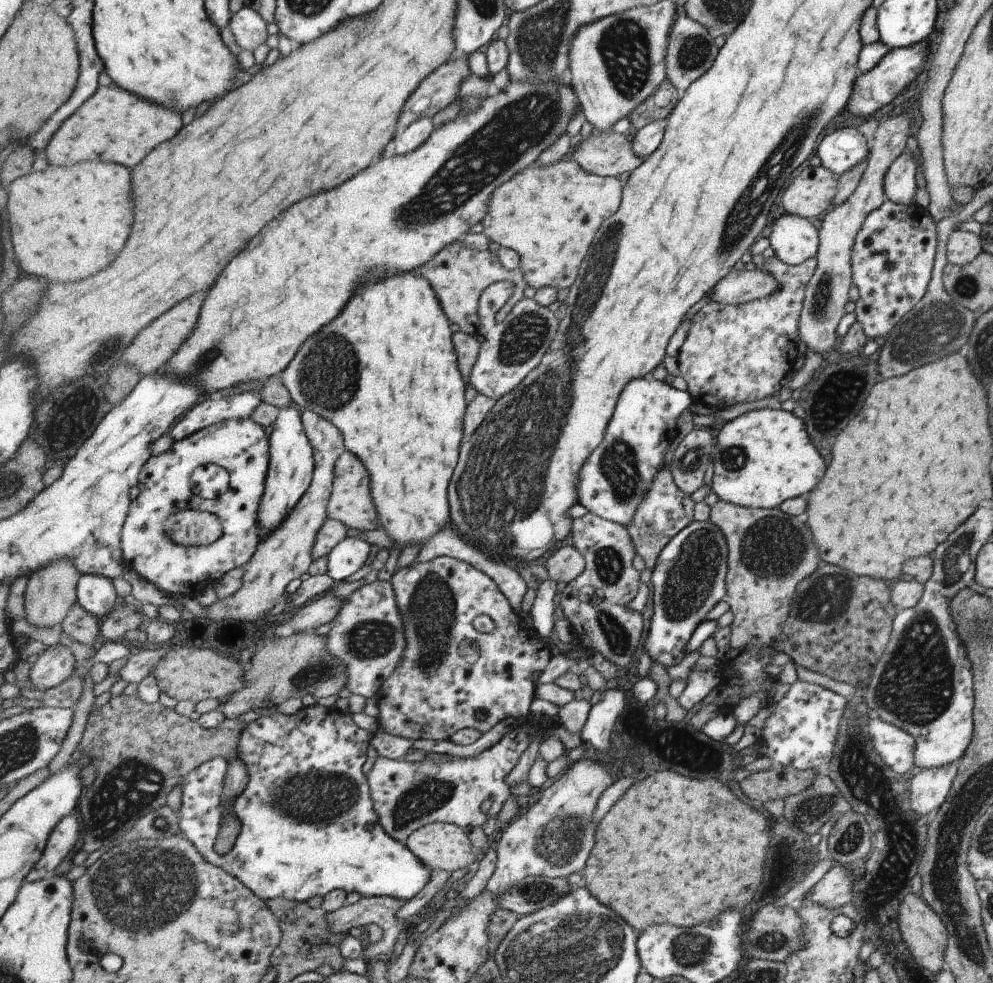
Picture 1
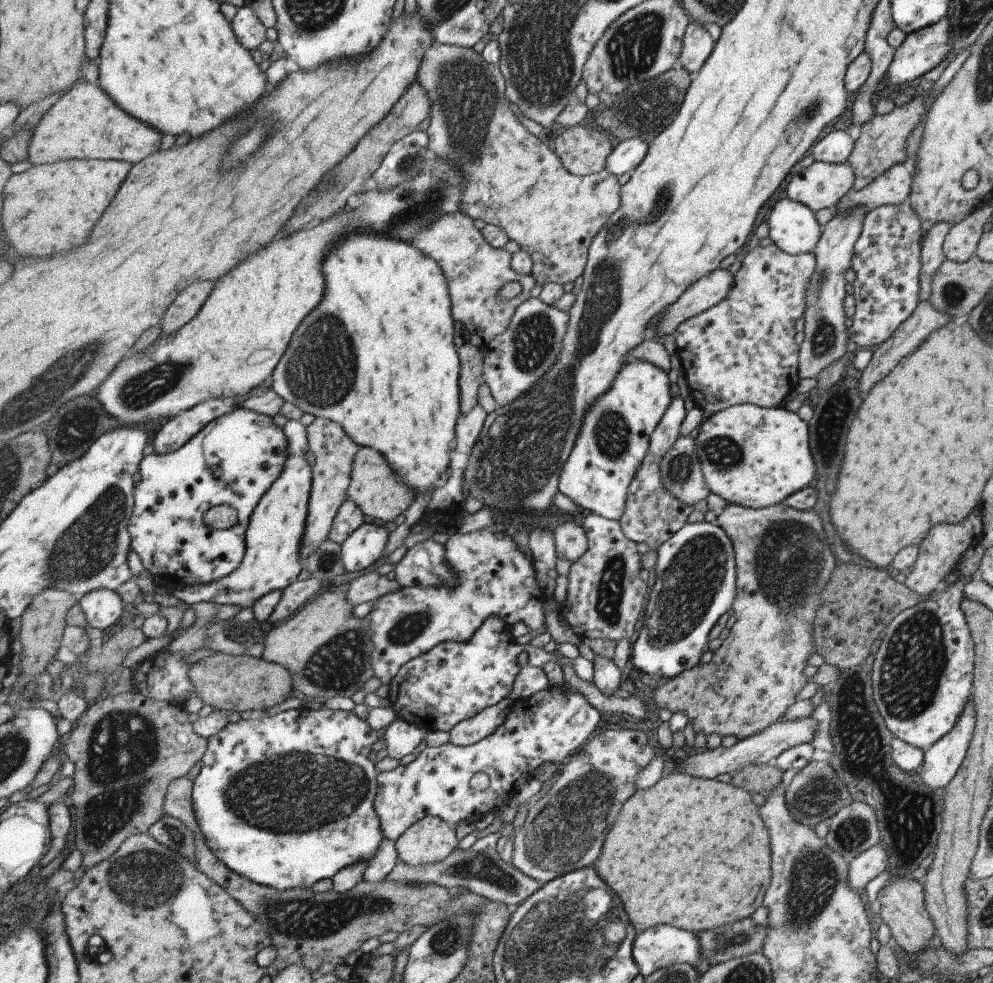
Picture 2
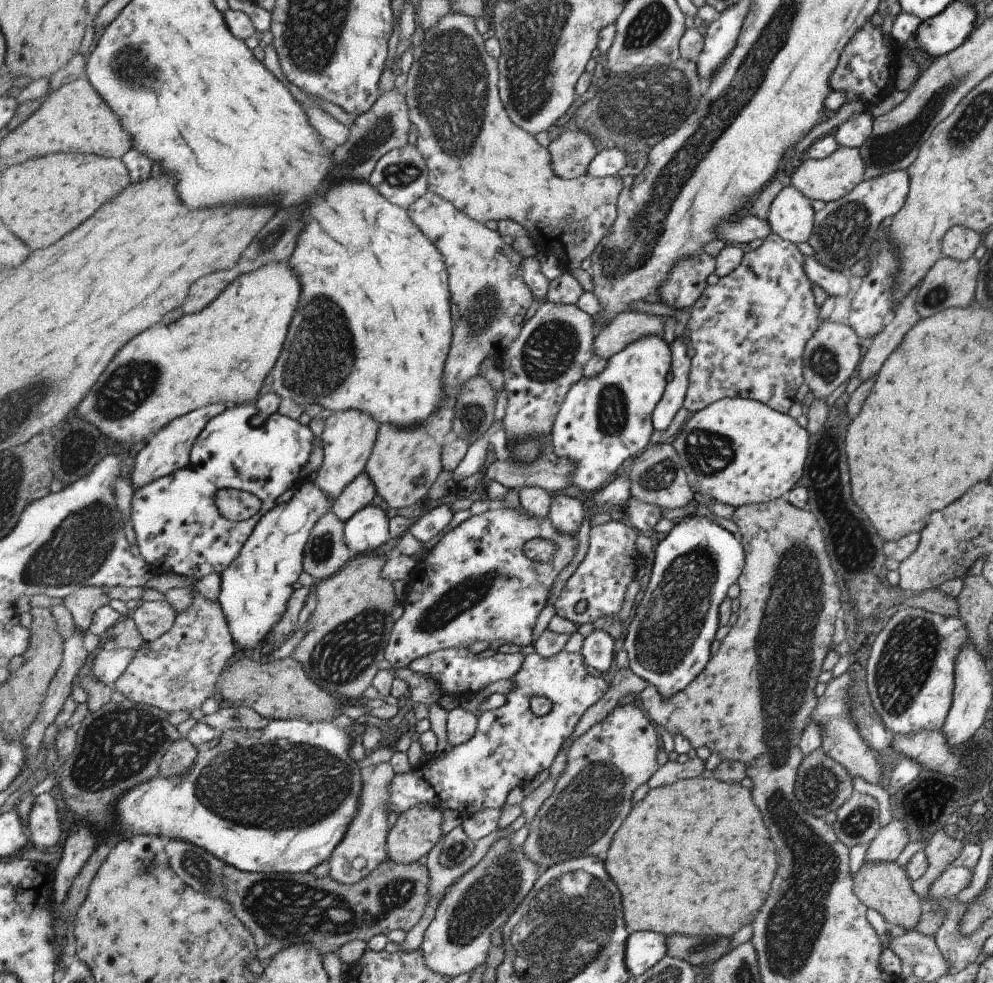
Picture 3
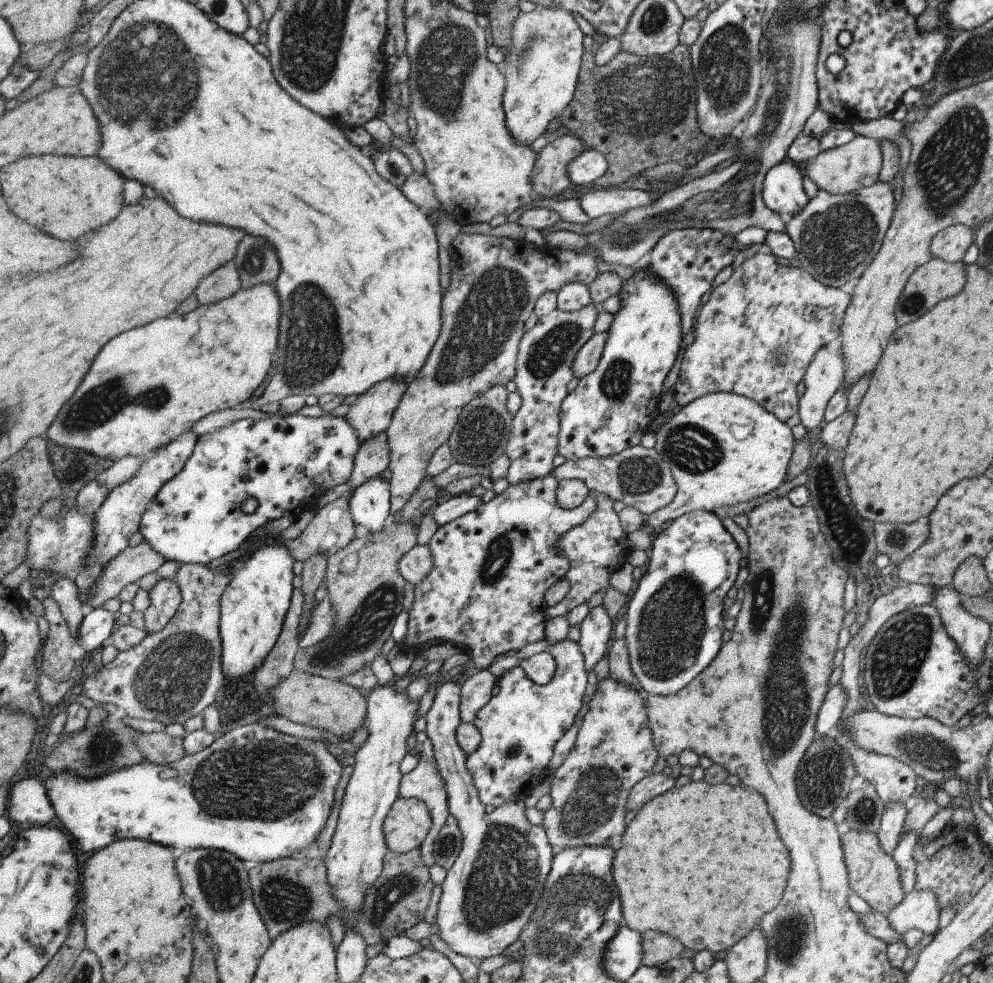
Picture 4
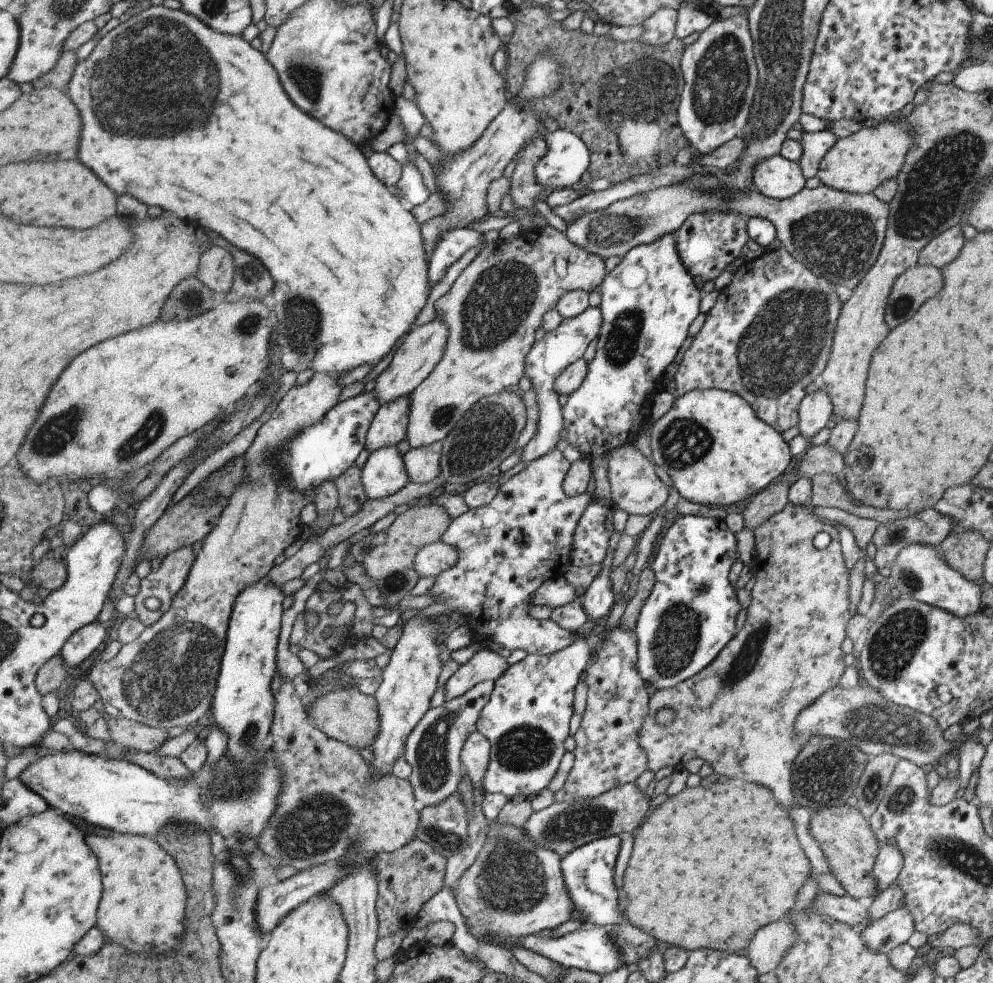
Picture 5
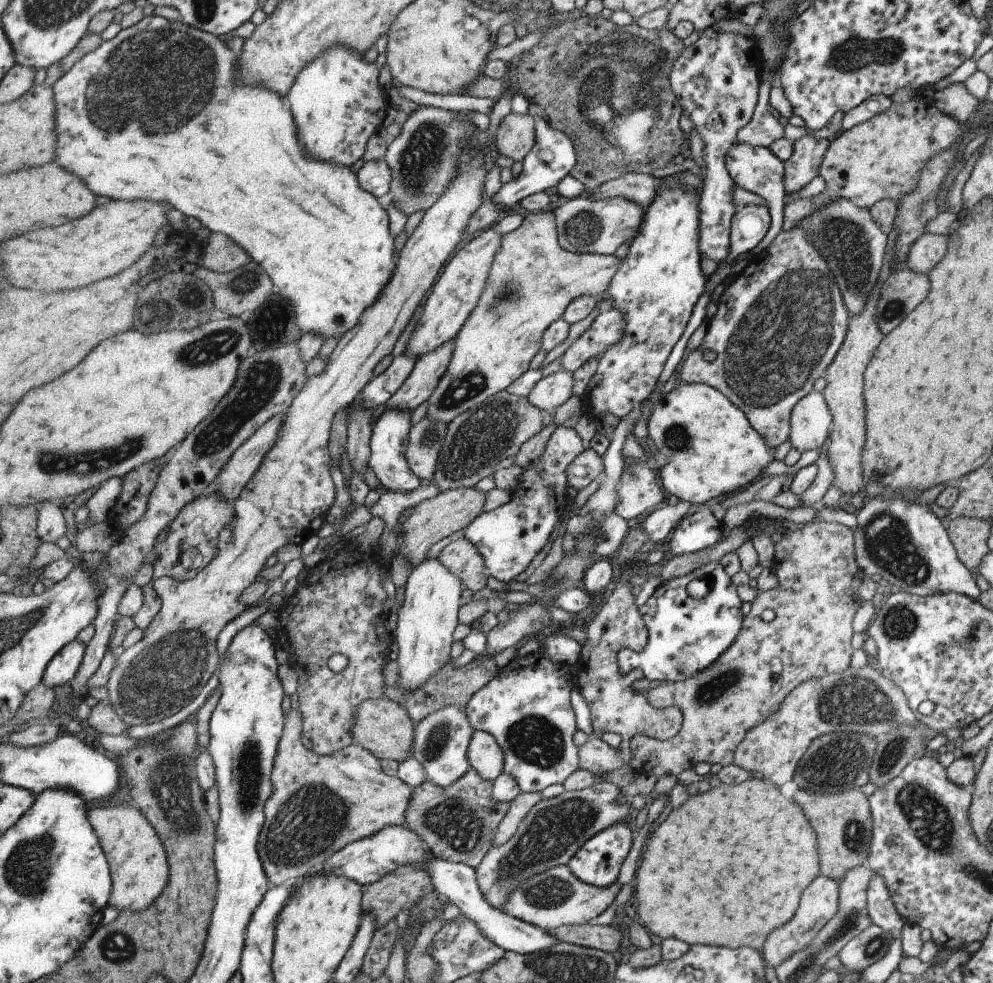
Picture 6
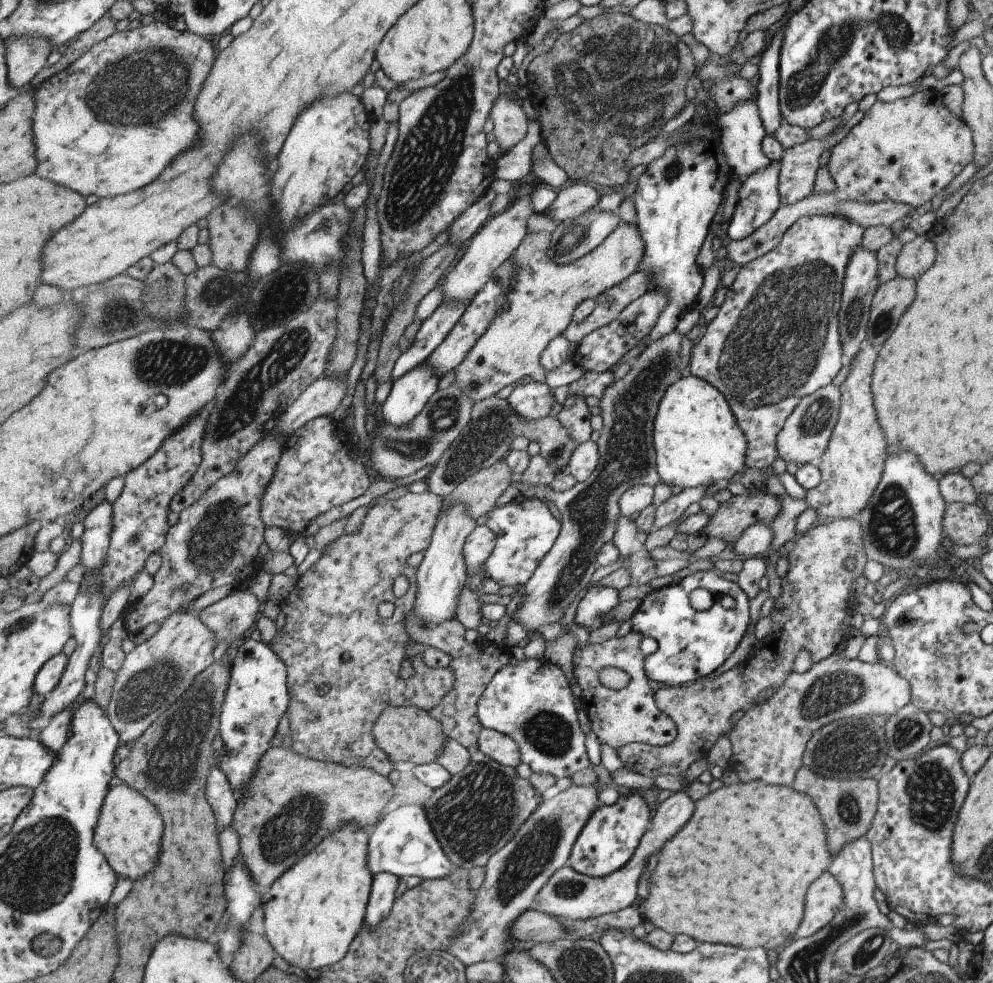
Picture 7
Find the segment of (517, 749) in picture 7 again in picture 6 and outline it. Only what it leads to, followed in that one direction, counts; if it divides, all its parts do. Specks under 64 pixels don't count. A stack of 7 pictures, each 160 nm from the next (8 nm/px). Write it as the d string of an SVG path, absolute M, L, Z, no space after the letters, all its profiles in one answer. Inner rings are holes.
M476 731L472 736L469 760L487 780L495 780L506 768L506 752L493 733Z

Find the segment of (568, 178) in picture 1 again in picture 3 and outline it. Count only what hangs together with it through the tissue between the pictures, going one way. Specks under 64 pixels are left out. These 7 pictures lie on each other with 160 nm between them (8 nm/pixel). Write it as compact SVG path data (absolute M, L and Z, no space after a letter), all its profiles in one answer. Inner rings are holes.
M461 13L444 14L438 25L422 37L420 45L413 47L413 63L404 90L410 108L409 118L418 129L415 145L429 169L429 192L455 203L460 211L480 223L514 220L524 224L537 250L556 255L563 270L589 261L617 220L617 200L623 192L621 179L589 174L564 179L554 171L548 147L541 146L535 135L523 131L507 116L498 85L499 61L487 52L486 40L472 17Z

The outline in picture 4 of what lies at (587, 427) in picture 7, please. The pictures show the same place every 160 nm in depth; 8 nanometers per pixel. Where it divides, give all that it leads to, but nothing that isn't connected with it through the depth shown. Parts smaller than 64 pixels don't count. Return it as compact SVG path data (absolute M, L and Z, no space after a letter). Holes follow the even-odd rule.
M553 474L537 478L531 482L519 482L508 488L480 508L466 513L440 526L429 542L435 564L433 571L424 582L414 590L414 601L409 612L407 636L400 646L411 652L433 643L453 643L471 653L470 659L448 677L462 679L467 673L485 670L492 666L499 654L511 650L521 651L525 646L545 641L547 613L545 594L547 590L566 579L571 569L571 562L559 550L559 540L565 532L578 529L589 518L595 516L599 508L594 494L591 494L579 508L565 510L557 502L559 480Z

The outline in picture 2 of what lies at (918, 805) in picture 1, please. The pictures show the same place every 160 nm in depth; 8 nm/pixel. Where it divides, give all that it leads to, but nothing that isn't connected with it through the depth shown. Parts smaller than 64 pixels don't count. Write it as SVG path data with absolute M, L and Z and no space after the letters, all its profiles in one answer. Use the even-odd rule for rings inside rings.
M970 694L956 718L956 723L923 751L924 756L917 773L926 785L932 789L944 788L953 778L971 740L974 720L974 704Z

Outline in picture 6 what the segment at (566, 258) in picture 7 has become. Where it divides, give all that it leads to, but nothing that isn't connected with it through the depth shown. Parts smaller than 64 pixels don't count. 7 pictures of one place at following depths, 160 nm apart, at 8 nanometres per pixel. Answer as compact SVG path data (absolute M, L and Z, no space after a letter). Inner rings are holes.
M587 196L562 200L555 207L558 220L559 242L572 253L615 254L617 247L638 235L642 227L645 206L617 197L592 201Z

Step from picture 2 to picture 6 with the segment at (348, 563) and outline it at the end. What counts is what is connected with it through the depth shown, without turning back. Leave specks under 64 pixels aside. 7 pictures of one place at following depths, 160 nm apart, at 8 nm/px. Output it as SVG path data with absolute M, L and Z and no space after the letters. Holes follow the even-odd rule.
M391 407L379 413L372 428L372 457L370 466L373 468L380 486L391 492L415 492L421 486L421 477L409 466L406 448L410 441L411 411Z

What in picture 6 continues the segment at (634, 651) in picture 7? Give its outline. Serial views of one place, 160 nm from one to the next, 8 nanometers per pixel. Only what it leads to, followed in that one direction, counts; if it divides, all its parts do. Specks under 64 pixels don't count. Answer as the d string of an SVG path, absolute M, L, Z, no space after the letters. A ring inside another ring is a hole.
M641 554L641 559L634 563L627 563L621 568L621 574L617 576L609 590L606 603L597 612L595 620L586 632L586 640L582 645L582 656L577 663L579 671L577 684L590 709L590 718L595 733L614 732L620 735L620 745L611 748L605 740L597 734L589 735L580 751L580 768L594 772L607 772L617 770L621 766L632 766L633 758L632 742L637 735L647 736L657 741L668 741L680 731L683 723L683 714L677 706L667 708L655 708L645 694L637 694L633 690L633 682L643 678L643 670L634 669L623 674L617 662L617 654L621 648L628 647L633 651L641 652L650 641L650 632L644 623L640 608L635 604L633 584L631 578L638 574L645 574L647 554Z

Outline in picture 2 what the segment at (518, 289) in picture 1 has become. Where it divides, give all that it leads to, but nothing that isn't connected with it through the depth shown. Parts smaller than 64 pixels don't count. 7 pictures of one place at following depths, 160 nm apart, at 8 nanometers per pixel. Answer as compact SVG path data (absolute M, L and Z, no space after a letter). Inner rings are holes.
M461 210L439 217L434 225L428 226L423 232L419 232L413 242L415 242L415 246L425 250L428 255L431 255L431 258L434 258L442 266L450 286L454 320L461 322L467 329L467 342L479 349L485 349L489 342L509 328L519 306L530 300L531 290L539 283L533 275L520 275L513 267L512 254L509 254L505 248L494 247L486 239L483 231L475 226L473 219ZM510 282L521 283L522 290L515 298L504 299L501 296L502 288L509 285Z

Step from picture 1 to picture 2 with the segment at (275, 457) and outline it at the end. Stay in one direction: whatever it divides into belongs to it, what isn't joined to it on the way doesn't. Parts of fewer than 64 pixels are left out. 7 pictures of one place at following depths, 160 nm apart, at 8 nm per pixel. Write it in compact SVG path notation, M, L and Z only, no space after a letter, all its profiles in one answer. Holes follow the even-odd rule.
M289 419L282 426L290 442L290 458L282 476L262 498L255 509L248 529L246 557L242 565L219 582L198 586L190 590L173 591L177 599L194 605L203 601L229 604L239 608L251 608L259 598L273 590L284 591L299 580L299 574L305 567L302 561L302 543L310 514L310 496L312 493L313 466L307 464L307 448L310 448L309 426L300 420Z

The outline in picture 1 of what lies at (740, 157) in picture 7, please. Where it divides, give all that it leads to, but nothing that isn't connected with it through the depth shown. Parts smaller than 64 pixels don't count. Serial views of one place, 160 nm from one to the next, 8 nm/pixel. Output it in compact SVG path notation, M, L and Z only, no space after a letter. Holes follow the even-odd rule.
M782 214L773 222L769 245L777 258L787 266L797 266L815 258L819 248L818 231L807 218Z

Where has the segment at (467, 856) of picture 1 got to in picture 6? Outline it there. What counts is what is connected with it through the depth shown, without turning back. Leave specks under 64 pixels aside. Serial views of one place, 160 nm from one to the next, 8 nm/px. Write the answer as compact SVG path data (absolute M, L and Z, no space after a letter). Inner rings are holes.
M299 708L290 710L285 732L279 743L272 770L273 792L266 802L266 824L259 839L259 854L266 875L275 886L285 885L319 871L335 853L351 843L372 837L389 825L405 825L408 806L414 792L399 776L389 776L379 759L359 744L341 749L333 755L318 755L303 742L303 721Z

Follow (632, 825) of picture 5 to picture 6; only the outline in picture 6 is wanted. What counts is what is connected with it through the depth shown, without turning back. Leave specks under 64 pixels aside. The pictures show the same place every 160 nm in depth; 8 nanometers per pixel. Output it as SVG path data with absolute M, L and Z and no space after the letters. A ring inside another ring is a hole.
M602 782L580 791L564 791L556 797L539 801L523 819L517 832L505 844L491 847L490 853L483 859L482 864L475 868L478 871L478 883L481 886L481 892L489 904L500 911L505 911L510 897L523 883L541 874L541 872L561 865L569 865L570 860L590 838L615 823L621 821L626 823L629 809L632 809L630 799L626 798L628 800L621 805L617 804L617 796L619 796L619 788L616 785Z

